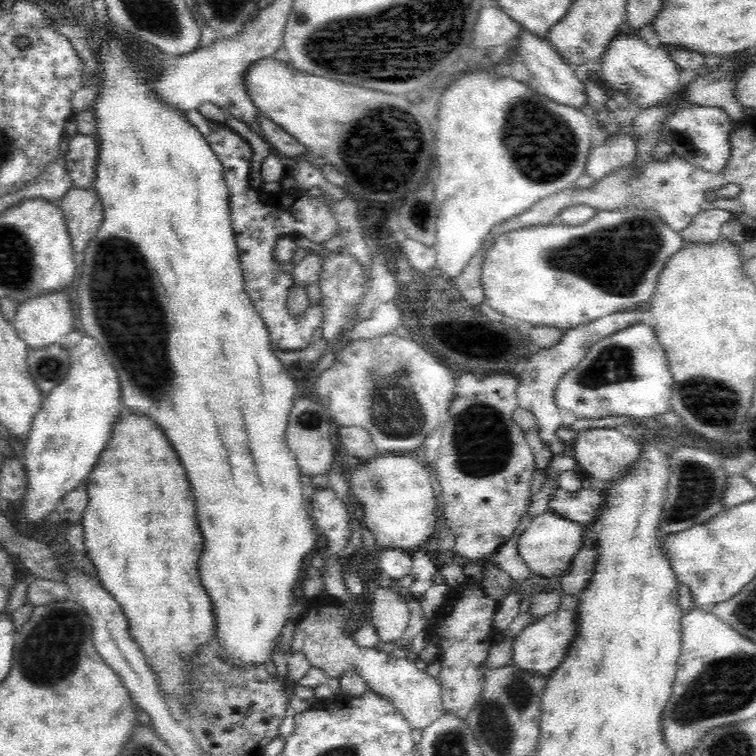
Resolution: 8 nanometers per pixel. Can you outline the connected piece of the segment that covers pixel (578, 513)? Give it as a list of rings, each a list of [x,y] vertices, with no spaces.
[[[594,483],[588,489],[569,491],[558,488],[552,495],[548,510],[578,524],[593,523],[604,510],[606,495],[604,485]]]

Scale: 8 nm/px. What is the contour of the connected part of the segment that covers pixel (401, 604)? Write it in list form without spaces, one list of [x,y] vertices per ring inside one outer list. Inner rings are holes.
[[[394,579],[392,588],[380,588],[374,592],[370,604],[370,624],[376,629],[380,642],[393,643],[401,640],[404,630],[408,628],[410,612],[406,598],[408,592],[401,595],[398,579]],[[406,595],[406,597],[404,597]]]

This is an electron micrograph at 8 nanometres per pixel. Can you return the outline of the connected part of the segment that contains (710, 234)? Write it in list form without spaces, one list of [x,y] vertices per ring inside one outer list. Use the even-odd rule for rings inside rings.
[[[712,209],[699,212],[690,226],[681,230],[680,236],[688,243],[711,243],[717,241],[721,236],[721,226],[730,220],[735,220],[735,212],[722,209]]]

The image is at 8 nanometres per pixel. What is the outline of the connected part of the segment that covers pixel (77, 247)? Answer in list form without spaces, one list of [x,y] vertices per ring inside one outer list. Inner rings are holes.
[[[72,187],[59,201],[74,252],[83,252],[103,221],[103,206],[97,191]]]

